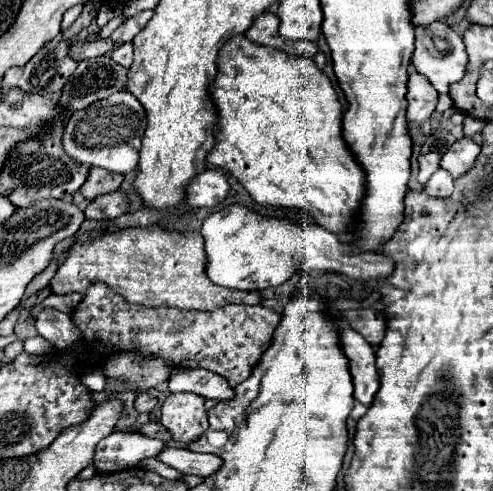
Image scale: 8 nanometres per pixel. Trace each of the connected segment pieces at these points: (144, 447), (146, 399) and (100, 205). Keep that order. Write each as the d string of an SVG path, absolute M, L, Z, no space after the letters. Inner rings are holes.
M112 432L98 442L94 466L98 474L136 468L144 458L158 456L164 444L138 432Z
M140 392L136 398L136 410L138 412L150 412L156 404L158 404L158 400L150 392Z
M116 190L114 194L104 194L104 196L96 198L84 210L84 214L90 220L114 220L114 218L126 214L128 210L130 210L130 198L122 190Z

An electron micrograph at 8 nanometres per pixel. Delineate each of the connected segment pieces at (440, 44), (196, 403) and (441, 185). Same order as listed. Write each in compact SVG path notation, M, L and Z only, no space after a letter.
M434 22L430 26L420 26L416 30L416 50L412 54L412 62L416 70L424 74L438 92L448 92L450 84L464 78L468 54L462 38L446 22Z
M190 392L170 394L162 406L160 424L170 432L172 440L182 446L198 440L208 430L208 416L202 396Z
M436 170L432 174L432 178L428 180L428 184L424 186L424 192L428 196L434 196L434 198L448 198L454 190L454 184L452 184L452 178L446 170Z

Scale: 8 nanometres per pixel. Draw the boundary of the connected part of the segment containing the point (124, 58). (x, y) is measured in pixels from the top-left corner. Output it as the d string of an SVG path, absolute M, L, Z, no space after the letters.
M132 42L118 44L110 56L112 56L112 60L116 60L116 64L120 64L120 66L130 66L130 64L132 64L132 48L134 48Z

